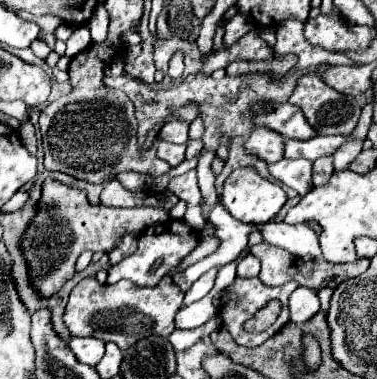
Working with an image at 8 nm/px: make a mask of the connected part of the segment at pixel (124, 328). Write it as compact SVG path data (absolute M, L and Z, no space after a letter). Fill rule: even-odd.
M84 277L70 293L70 301L64 311L64 323L72 337L98 337L102 341L116 343L122 351L128 351L136 341L160 335L168 337L174 331L174 315L182 305L184 293L172 281L164 277L158 287L138 287L128 281L116 285L100 285L96 277Z

